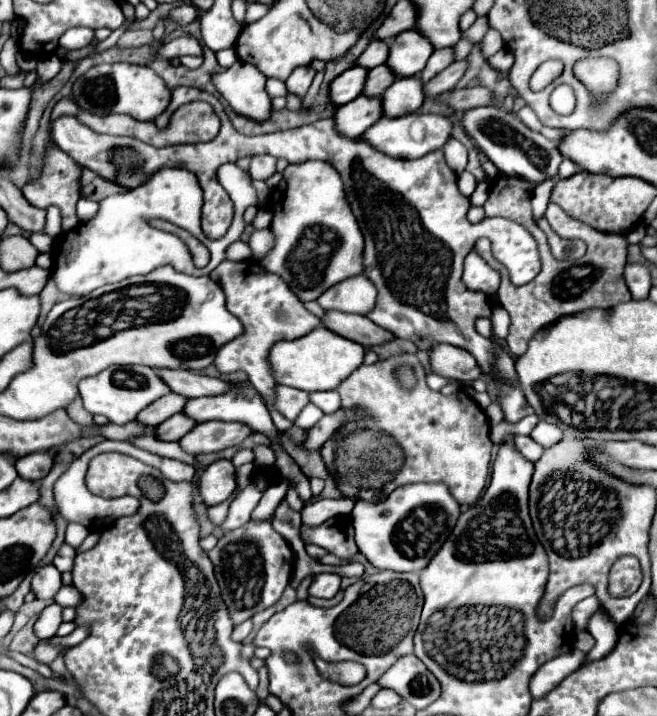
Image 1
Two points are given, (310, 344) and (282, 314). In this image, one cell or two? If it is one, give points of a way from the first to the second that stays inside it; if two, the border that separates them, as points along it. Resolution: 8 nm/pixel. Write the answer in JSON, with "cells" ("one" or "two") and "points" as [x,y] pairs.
{"cells":"two","points":[[279,385],[276,376],[274,376],[273,368],[269,363],[273,345],[284,340],[304,337],[313,329],[321,326]]}

